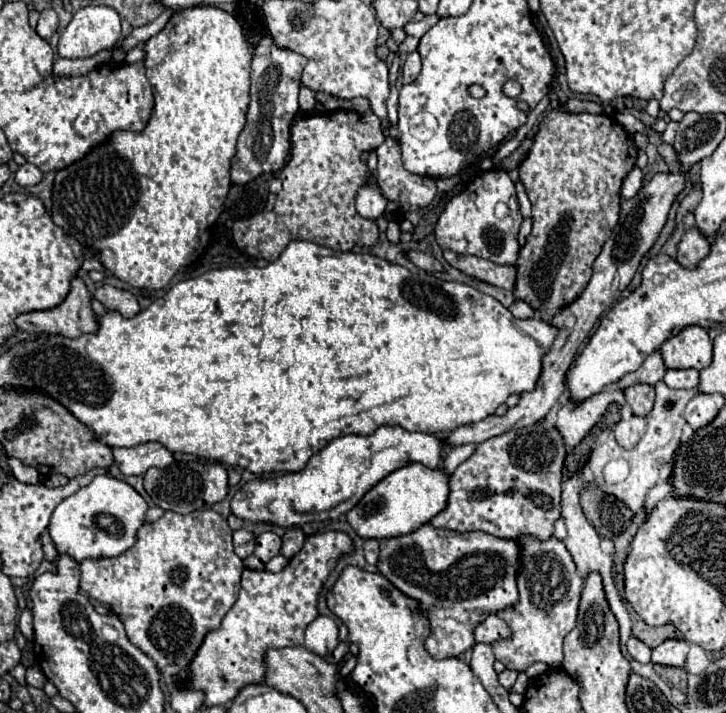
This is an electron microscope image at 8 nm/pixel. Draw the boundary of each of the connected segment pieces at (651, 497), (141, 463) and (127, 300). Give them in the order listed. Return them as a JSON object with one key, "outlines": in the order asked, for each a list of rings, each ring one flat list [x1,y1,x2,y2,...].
{"outlines":[[[665,481,665,483,661,483,661,485,653,487,653,489,647,493,647,497,645,497,645,503,643,503,643,507,645,507,645,513,651,513,651,511,655,509,655,505,657,505,661,499,669,497,669,495,671,495,671,489,673,489,673,487,669,487,669,481]],[[141,443,125,449,115,447,113,457,123,475,143,475,149,467,167,467,175,461,161,443]],[[101,285,93,293,93,297,99,299,105,305,105,309,115,309,125,317,133,317,133,315,139,313,137,299,125,289,117,289,117,287,111,287,111,285]]]}

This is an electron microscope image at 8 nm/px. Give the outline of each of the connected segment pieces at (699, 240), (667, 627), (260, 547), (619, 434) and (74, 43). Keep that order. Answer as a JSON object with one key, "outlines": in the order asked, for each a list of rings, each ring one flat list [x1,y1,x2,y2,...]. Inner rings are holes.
{"outlines":[[[691,229,683,235,681,243,679,243,679,253,677,253,677,261,687,267,687,269,693,269,697,267,697,263,701,259,705,259,709,255,709,241,705,241,705,237,697,231,697,229]],[[633,613,633,617,631,617,631,621,633,621,633,637,637,637,639,641,643,641,647,647,657,647,661,641,665,641,665,639,671,639,671,637,675,637,675,639,683,639,683,635,677,631,677,627,675,625,671,625,671,623,665,623,665,625,661,625,661,627,651,627,651,625,647,625,639,615,635,615]],[[267,531,267,533,261,533,257,537,257,547,255,547,253,555,247,557,243,563,249,569,259,569,261,571,265,567,265,563,271,557,279,555,279,553,281,553,281,537,275,535,275,533,271,533,271,531]],[[633,415,633,417,627,419,627,421,619,421,619,423,615,425,613,433,615,433,617,443,619,443,623,449,633,449,633,447,639,443,639,439,645,435,645,419]],[[83,7,59,37,57,53,65,59,93,57,103,49,113,49,121,37,121,19,113,7]]]}

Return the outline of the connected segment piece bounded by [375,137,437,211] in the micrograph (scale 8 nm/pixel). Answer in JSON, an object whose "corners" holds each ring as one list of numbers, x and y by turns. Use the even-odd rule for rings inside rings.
{"corners":[[385,137,385,141,375,149,377,151,377,185,381,193,399,203,401,211,415,211,417,203,431,203,437,195,435,181,431,177,413,175,403,169,401,149,393,137]]}

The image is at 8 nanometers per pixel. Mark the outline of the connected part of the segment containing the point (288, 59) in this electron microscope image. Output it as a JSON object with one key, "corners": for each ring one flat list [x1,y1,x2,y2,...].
{"corners":[[265,37,253,55,251,67,251,103,247,123,237,139,237,153,231,159,231,183,245,185,261,173,277,173,283,169,291,149,289,127,299,111,299,87,305,59,293,51,281,51,271,37]]}

